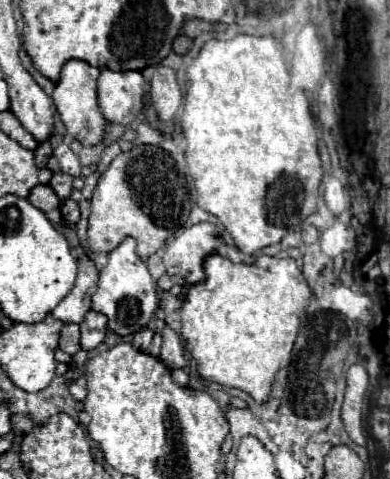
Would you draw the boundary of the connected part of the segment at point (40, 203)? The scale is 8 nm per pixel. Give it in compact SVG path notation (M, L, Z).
M36 185L30 195L28 195L28 201L38 207L40 211L46 213L46 217L52 221L52 223L58 223L62 219L60 215L60 199L56 197L56 193L48 187L48 185Z

